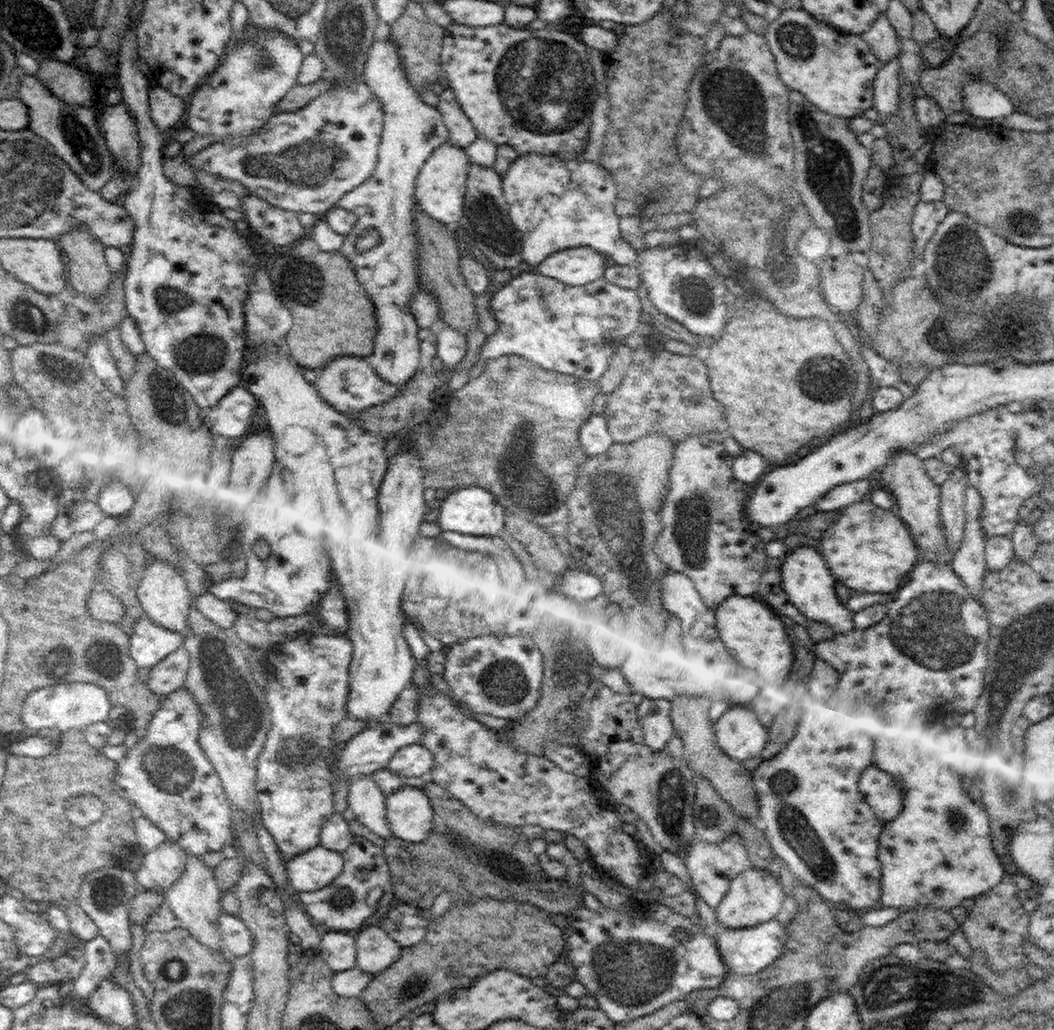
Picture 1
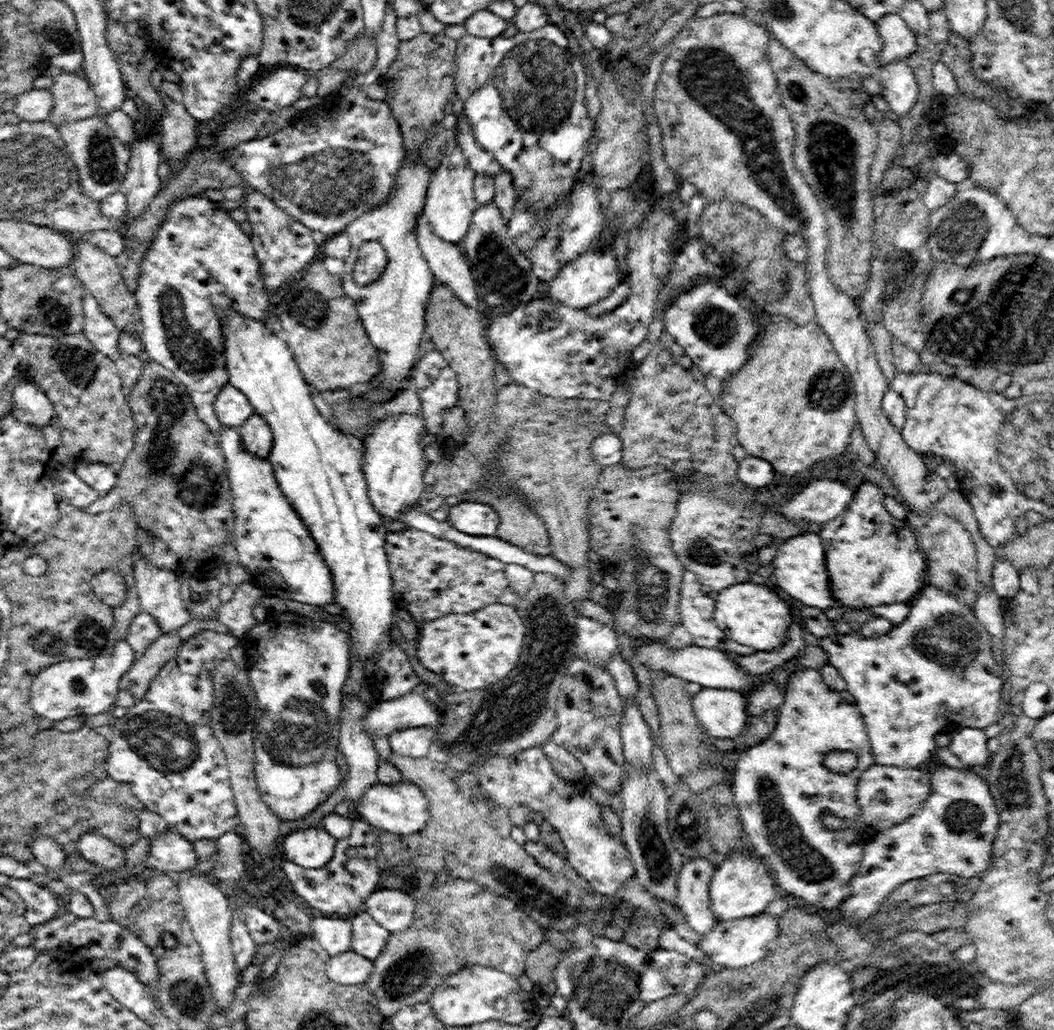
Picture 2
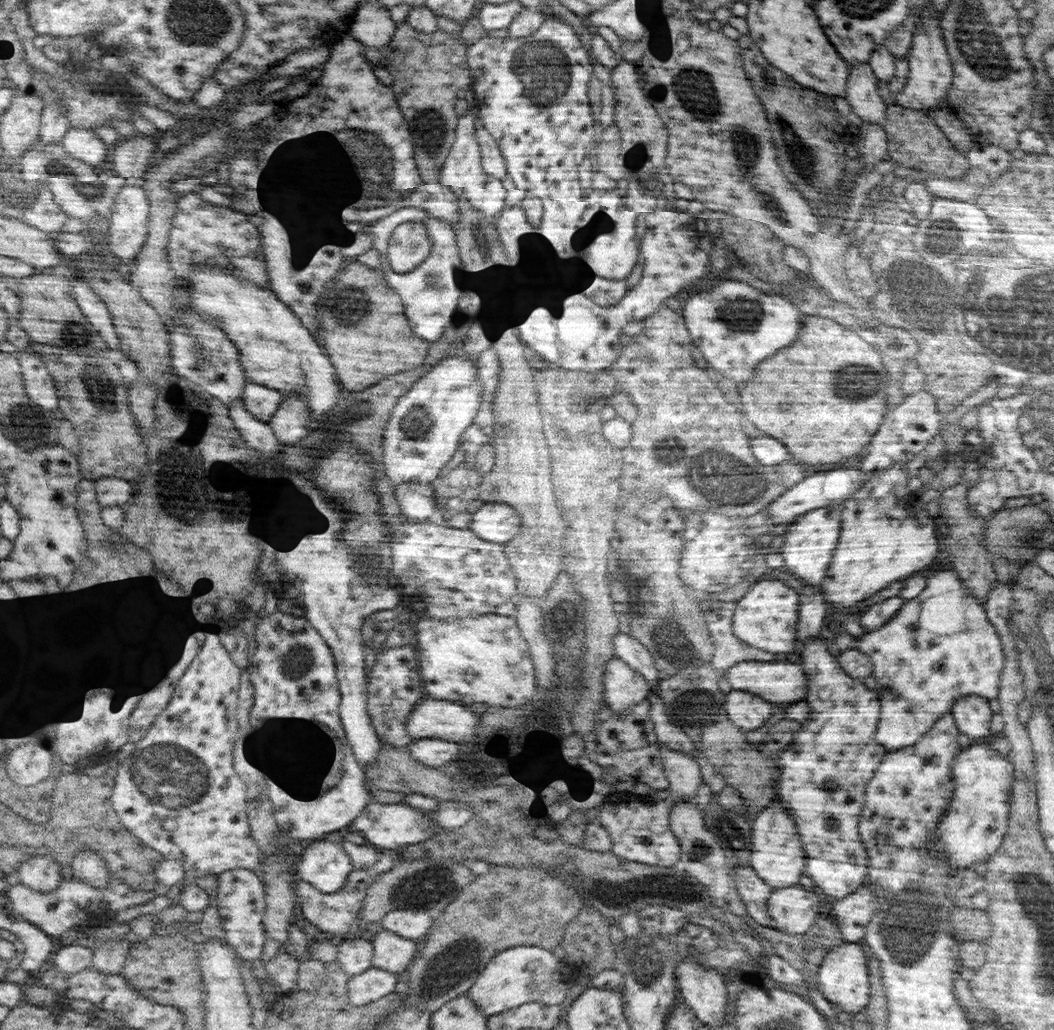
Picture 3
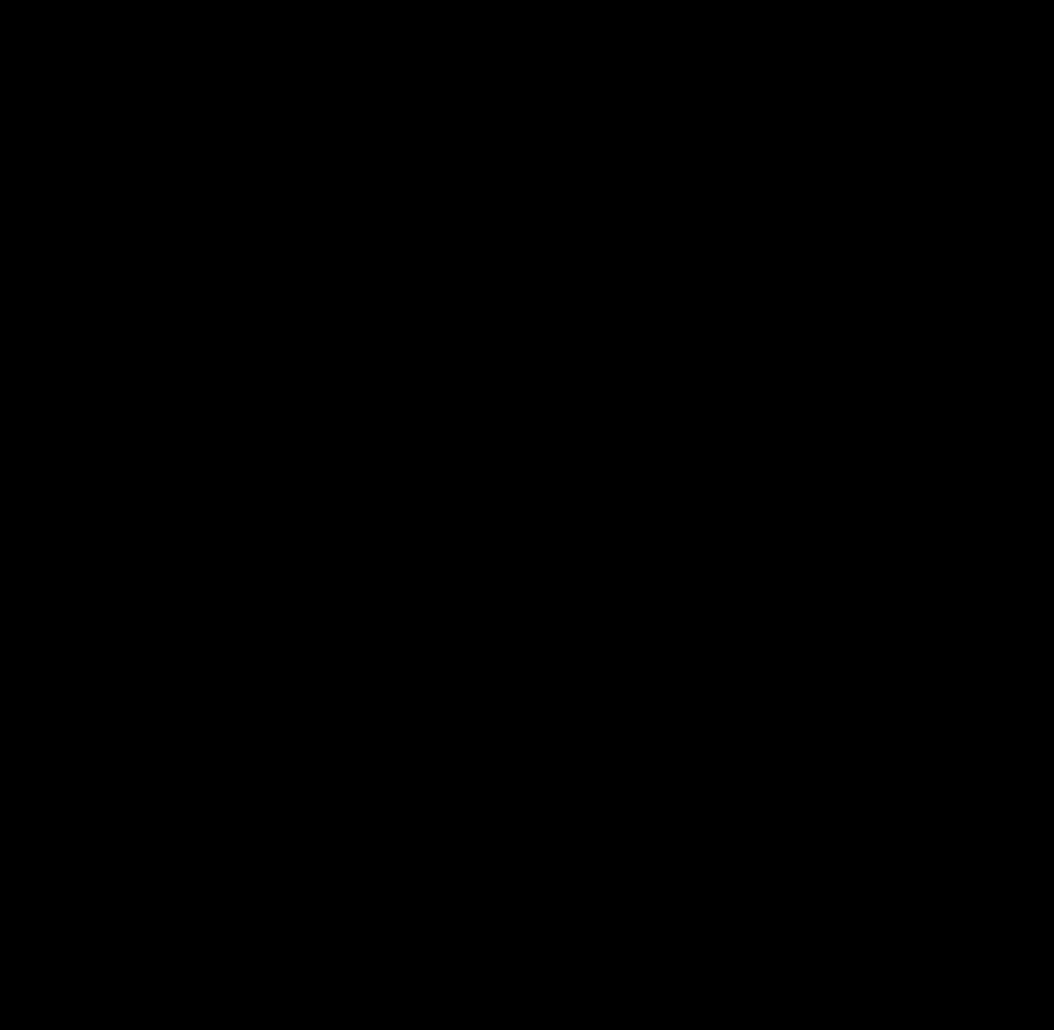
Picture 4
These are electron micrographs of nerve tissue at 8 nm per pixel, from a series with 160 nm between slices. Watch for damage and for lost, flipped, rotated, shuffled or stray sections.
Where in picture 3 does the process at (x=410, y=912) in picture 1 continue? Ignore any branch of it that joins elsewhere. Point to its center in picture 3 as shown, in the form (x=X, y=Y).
(x=413, y=924)

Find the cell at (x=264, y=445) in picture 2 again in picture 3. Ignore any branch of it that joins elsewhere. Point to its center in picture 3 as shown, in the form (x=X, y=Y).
(x=291, y=424)

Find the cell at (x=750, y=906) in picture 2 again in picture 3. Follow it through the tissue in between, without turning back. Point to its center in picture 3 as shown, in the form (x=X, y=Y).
(x=778, y=858)

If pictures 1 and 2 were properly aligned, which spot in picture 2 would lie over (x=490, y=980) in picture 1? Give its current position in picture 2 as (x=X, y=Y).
(x=477, y=982)

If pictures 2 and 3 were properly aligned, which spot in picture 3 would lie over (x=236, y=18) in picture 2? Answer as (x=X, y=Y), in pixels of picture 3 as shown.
(x=204, y=15)

